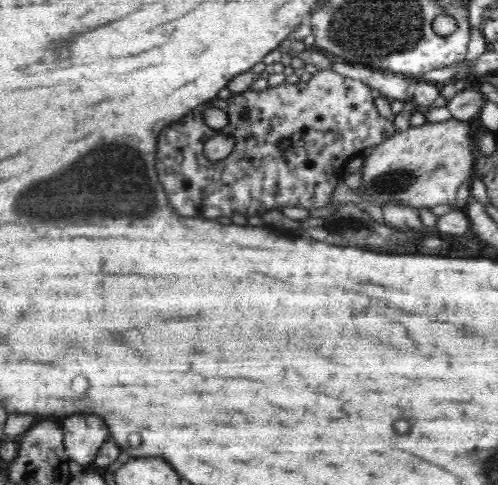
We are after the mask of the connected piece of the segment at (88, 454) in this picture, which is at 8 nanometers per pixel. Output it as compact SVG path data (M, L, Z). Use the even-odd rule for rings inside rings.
M76 414L76 418L64 418L60 423L64 435L64 450L69 460L85 466L93 462L94 457L99 453L100 446L108 438L108 428L100 418L92 418L92 414Z

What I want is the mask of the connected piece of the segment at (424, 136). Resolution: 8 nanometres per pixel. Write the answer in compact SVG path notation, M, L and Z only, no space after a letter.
M454 118L410 126L407 130L395 132L388 140L376 145L370 156L364 158L361 185L353 191L360 196L362 205L376 204L382 207L385 202L392 201L392 204L431 209L438 204L452 204L458 187L474 178L473 162L478 152L474 146L474 136L474 130L468 121Z

